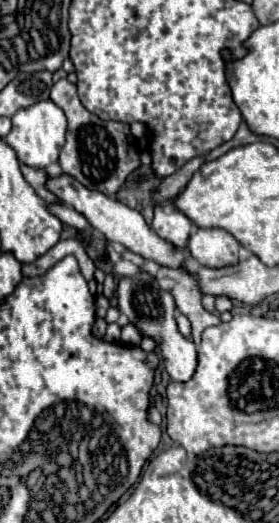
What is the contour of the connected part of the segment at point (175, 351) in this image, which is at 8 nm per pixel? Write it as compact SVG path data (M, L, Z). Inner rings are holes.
M141 272L137 278L123 278L117 284L119 312L123 312L131 324L135 324L143 336L153 336L163 352L165 370L169 372L173 382L187 382L197 370L197 350L195 344L183 338L175 324L175 302L173 296L165 290L159 290L149 272Z

